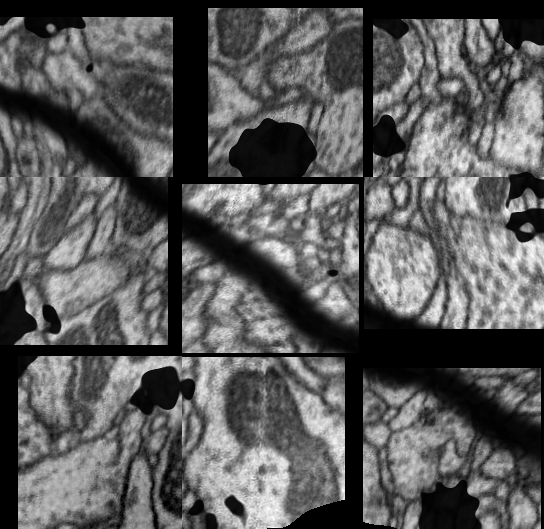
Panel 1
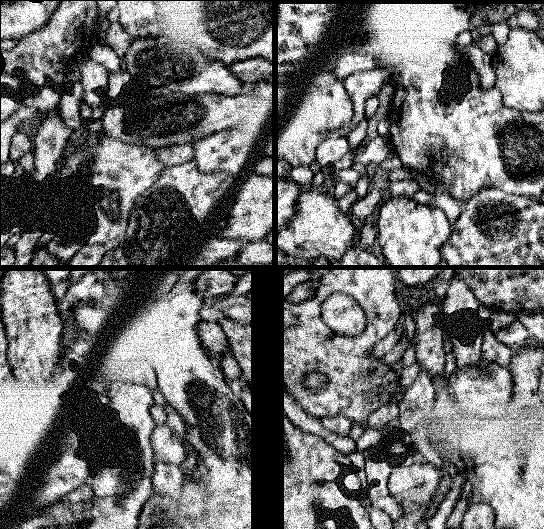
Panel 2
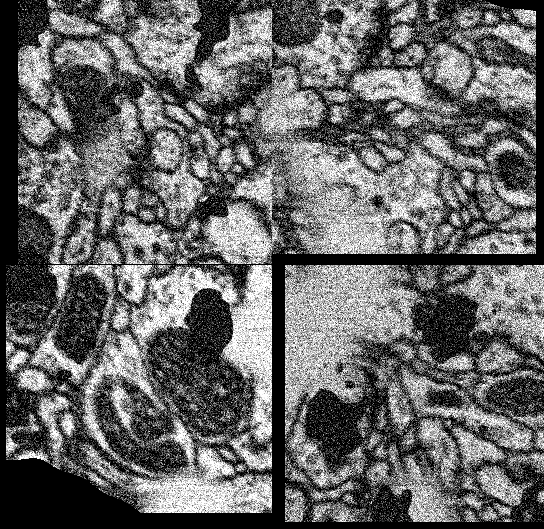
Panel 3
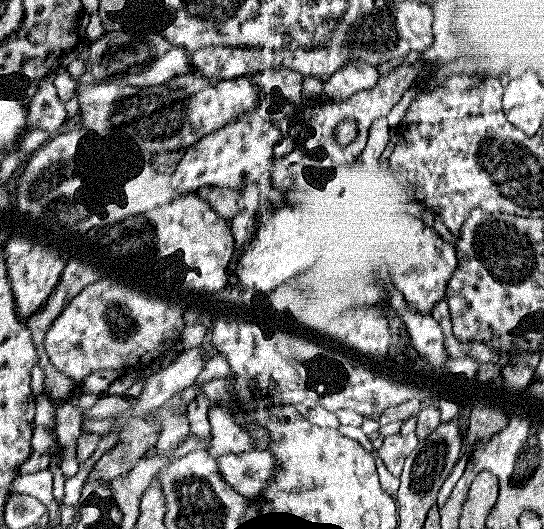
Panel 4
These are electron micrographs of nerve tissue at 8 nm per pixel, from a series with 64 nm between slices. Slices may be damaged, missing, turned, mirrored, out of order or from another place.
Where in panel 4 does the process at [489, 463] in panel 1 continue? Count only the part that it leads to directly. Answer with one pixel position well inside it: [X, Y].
[481, 495]

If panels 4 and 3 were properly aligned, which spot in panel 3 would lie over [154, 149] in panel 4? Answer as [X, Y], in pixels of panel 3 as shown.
[109, 315]

